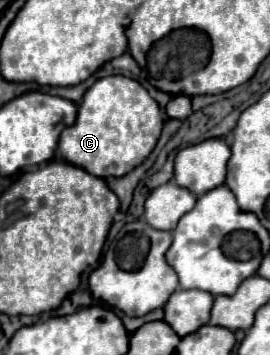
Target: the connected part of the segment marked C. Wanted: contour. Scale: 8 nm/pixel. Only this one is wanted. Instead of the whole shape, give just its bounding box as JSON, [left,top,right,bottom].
[61,78,165,176]

